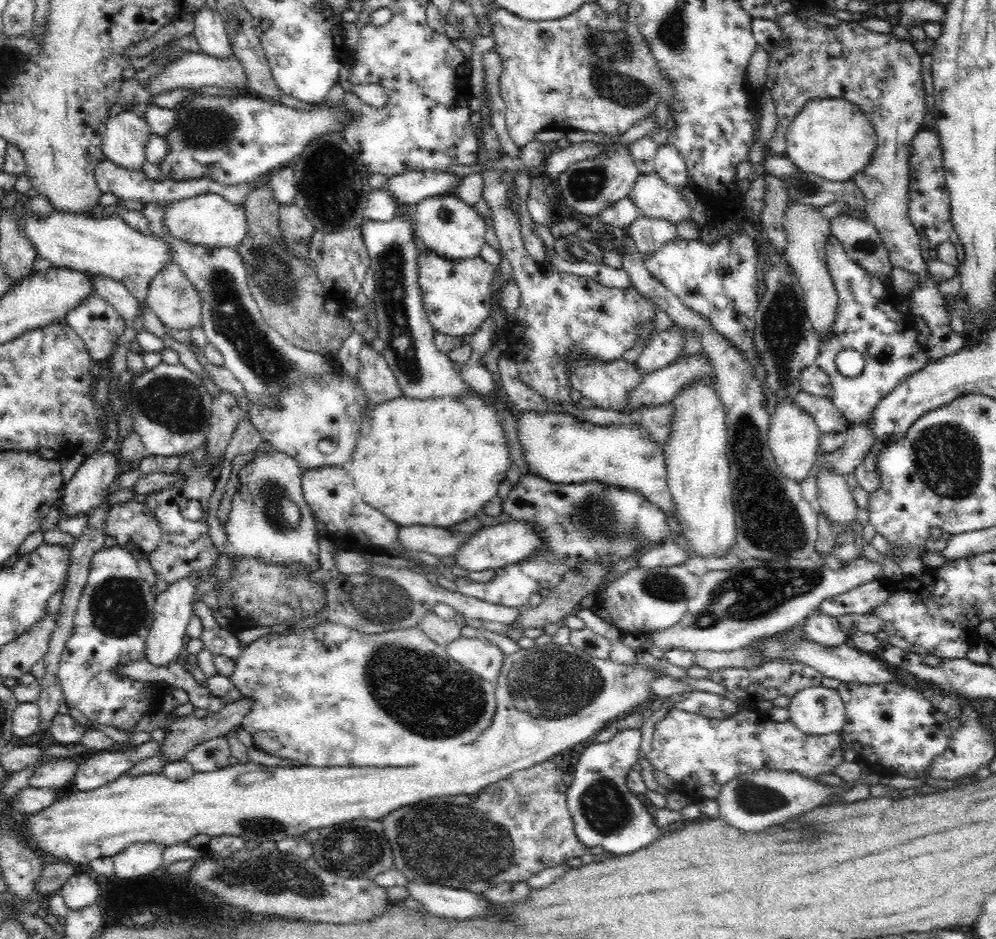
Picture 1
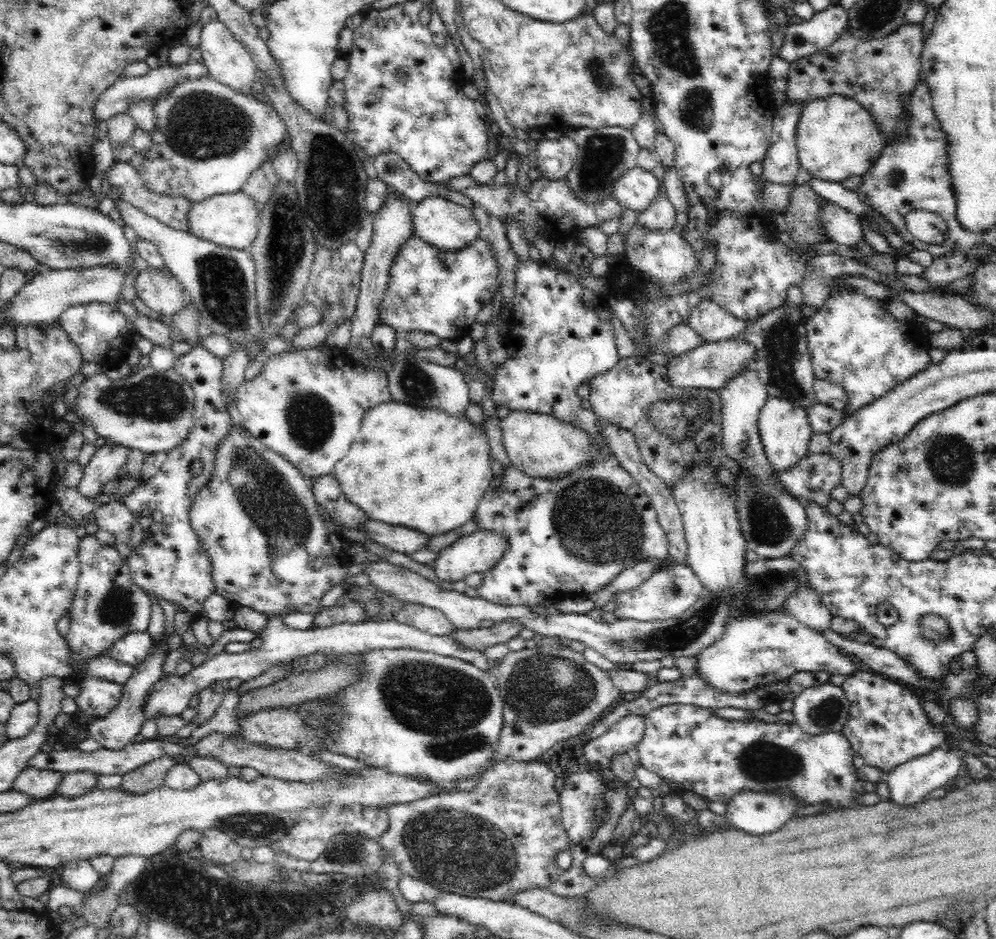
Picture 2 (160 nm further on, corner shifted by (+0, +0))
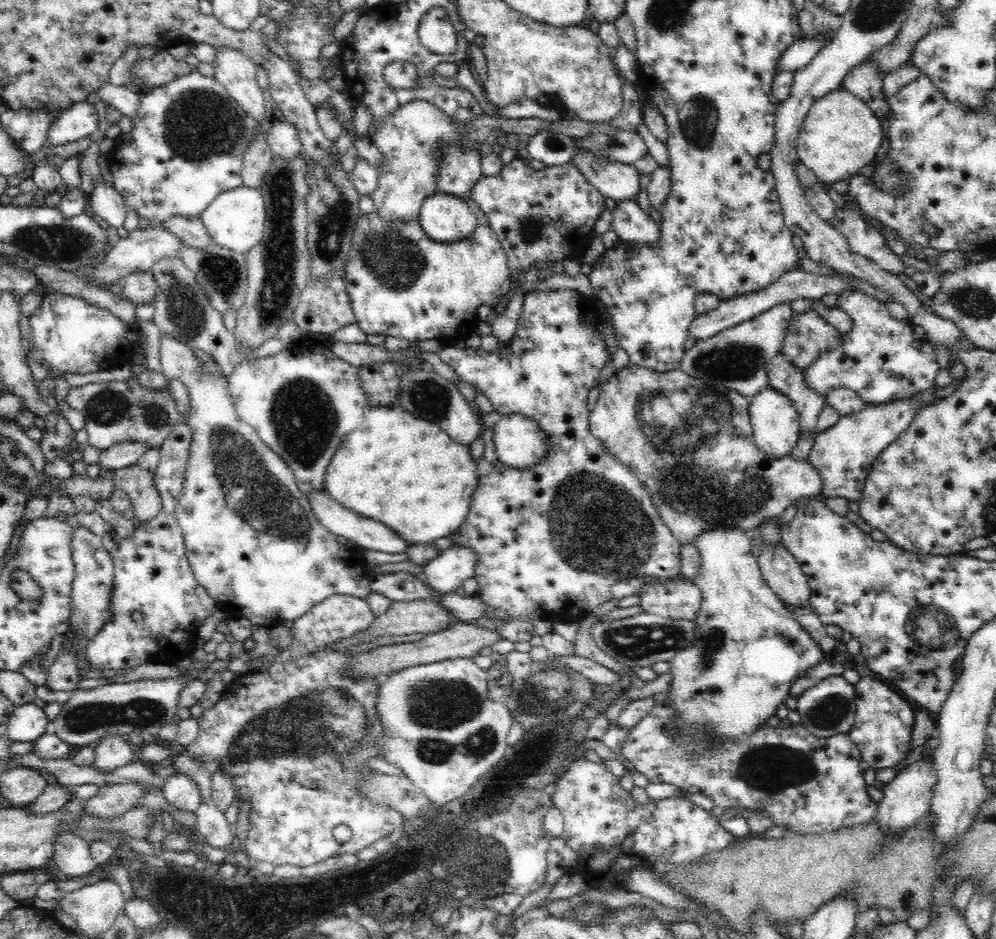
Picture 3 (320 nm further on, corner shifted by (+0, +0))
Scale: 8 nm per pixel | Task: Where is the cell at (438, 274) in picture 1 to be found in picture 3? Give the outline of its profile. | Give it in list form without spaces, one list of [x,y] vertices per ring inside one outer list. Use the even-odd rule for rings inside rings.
[[[373,210],[369,214],[358,214],[358,220],[356,220],[356,226],[354,226],[354,232],[352,232],[352,244],[350,244],[350,250],[346,252],[346,276],[347,293],[351,300],[352,313],[355,314],[356,324],[362,329],[362,332],[369,334],[383,334],[386,337],[396,337],[409,341],[410,343],[418,343],[420,341],[436,339],[443,345],[453,345],[457,340],[465,339],[478,331],[479,323],[475,320],[478,307],[484,305],[494,307],[500,301],[503,295],[511,289],[512,280],[510,278],[510,269],[507,265],[507,254],[498,240],[496,233],[491,229],[489,222],[477,222],[476,228],[472,230],[466,238],[462,240],[456,240],[455,243],[437,243],[435,240],[425,235],[419,219],[416,220],[394,220],[394,222],[385,222],[377,210]]]

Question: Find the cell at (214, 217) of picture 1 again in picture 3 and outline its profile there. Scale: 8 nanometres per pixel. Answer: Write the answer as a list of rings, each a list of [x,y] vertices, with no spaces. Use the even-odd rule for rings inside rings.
[[[242,184],[234,190],[220,193],[204,209],[200,216],[213,242],[222,248],[232,249],[234,252],[248,252],[255,244],[258,244],[264,236],[266,209],[263,194],[259,188],[252,188]]]

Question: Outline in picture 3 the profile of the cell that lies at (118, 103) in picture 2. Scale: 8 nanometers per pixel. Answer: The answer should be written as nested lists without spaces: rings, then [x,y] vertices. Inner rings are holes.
[[[74,103],[67,111],[60,112],[58,118],[52,119],[46,132],[46,143],[62,146],[76,142],[94,132],[98,115],[90,104]]]

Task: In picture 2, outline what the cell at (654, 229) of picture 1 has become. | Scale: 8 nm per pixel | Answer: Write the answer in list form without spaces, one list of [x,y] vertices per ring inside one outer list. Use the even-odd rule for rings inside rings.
[[[660,176],[659,191],[656,194],[656,198],[652,200],[646,211],[640,212],[636,221],[640,226],[645,226],[650,230],[670,230],[676,226],[674,221],[676,211],[668,200],[666,189]]]

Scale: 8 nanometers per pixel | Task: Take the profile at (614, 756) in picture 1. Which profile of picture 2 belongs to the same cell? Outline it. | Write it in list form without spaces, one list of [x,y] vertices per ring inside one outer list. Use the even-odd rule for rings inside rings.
[[[628,714],[620,718],[608,732],[594,738],[584,746],[584,756],[593,770],[610,768],[612,756],[634,751],[645,728],[644,717],[639,714]]]

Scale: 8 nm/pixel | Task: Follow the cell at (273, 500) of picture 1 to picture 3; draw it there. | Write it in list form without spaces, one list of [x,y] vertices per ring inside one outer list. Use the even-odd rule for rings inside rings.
[[[162,336],[160,363],[162,363],[162,373],[168,381],[180,381],[189,396],[189,408],[184,415],[184,422],[191,430],[192,443],[189,447],[188,460],[186,460],[186,470],[184,470],[184,482],[182,482],[182,492],[178,496],[176,504],[176,521],[178,521],[180,531],[183,532],[184,549],[187,552],[188,564],[191,565],[195,580],[206,589],[206,592],[217,601],[217,604],[223,610],[228,611],[232,617],[244,617],[250,619],[254,626],[270,628],[283,623],[285,620],[294,620],[303,614],[306,614],[316,604],[326,600],[332,595],[348,595],[356,598],[365,599],[373,590],[371,589],[372,577],[368,572],[366,563],[362,558],[362,551],[356,552],[356,548],[344,548],[344,544],[340,544],[342,539],[333,535],[327,528],[320,525],[312,513],[310,501],[308,497],[300,492],[296,486],[297,481],[294,478],[292,470],[290,470],[284,461],[280,459],[278,454],[274,453],[268,446],[265,446],[260,440],[253,428],[247,425],[237,415],[234,401],[229,393],[229,384],[226,375],[210,375],[202,369],[201,360],[194,355],[194,351],[185,344],[170,336]]]

